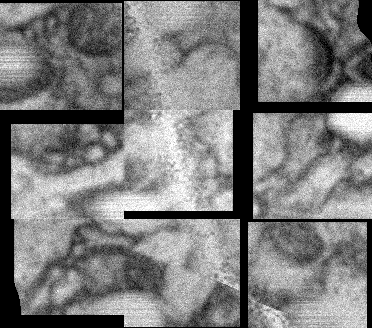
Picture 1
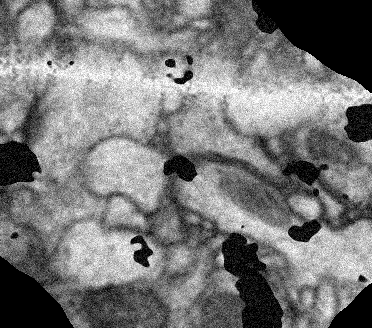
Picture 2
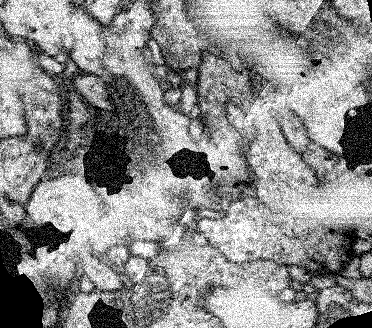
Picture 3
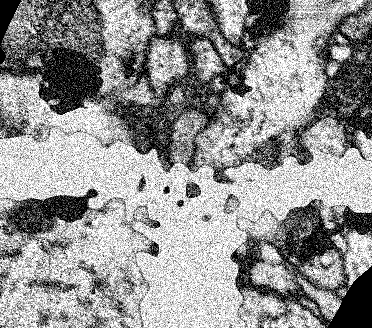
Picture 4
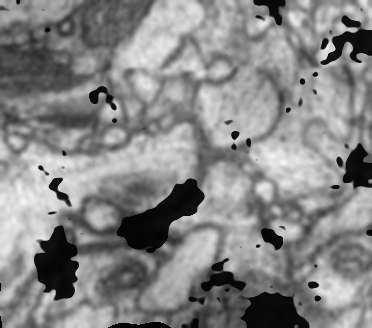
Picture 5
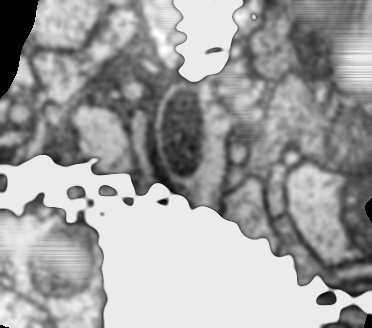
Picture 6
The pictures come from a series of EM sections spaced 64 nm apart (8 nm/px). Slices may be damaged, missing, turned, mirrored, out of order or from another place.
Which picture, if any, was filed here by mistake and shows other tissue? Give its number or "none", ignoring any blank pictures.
4

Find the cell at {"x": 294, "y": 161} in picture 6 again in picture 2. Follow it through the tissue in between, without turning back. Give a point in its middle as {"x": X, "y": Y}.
{"x": 180, "y": 262}

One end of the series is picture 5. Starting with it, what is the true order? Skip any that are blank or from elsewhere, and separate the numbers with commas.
5, 2, 1, 3, 6

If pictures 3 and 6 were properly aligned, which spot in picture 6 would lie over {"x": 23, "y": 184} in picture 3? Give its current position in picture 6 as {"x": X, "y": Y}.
{"x": 68, "y": 89}

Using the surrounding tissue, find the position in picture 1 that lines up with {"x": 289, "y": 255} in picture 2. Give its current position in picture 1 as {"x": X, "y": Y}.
{"x": 47, "y": 182}

